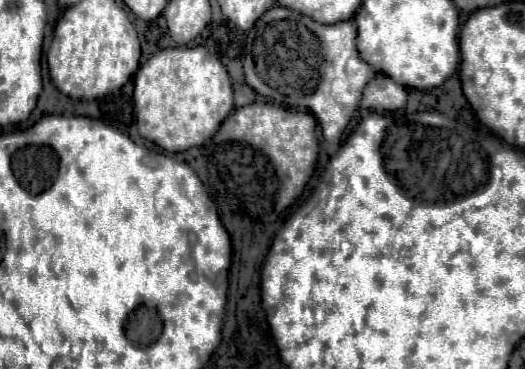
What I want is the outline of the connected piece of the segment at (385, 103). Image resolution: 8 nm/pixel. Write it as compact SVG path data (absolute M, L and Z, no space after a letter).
M378 73L370 85L366 85L360 105L374 111L402 109L402 105L406 105L406 89L392 81L388 75Z

